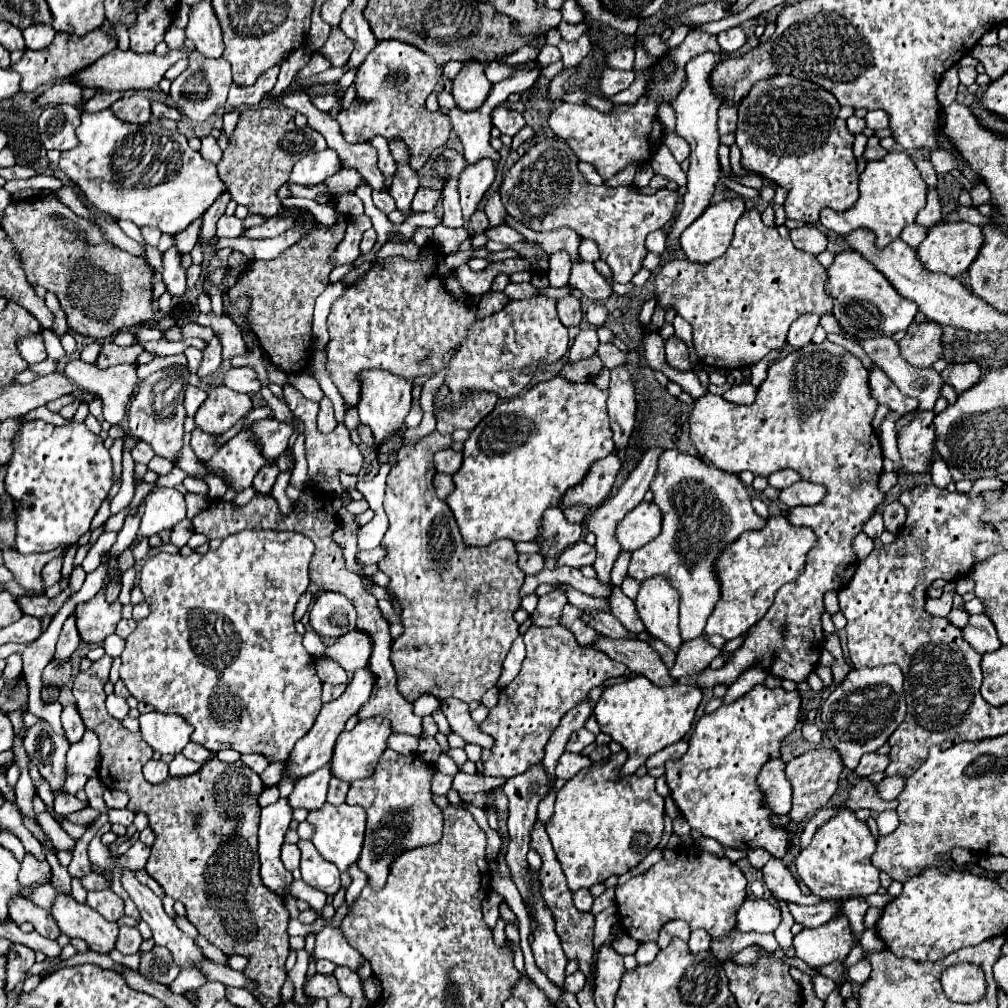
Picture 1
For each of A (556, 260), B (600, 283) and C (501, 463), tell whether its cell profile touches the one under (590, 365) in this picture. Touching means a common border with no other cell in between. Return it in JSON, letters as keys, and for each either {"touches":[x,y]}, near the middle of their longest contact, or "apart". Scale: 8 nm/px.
{"A":"apart","B":"apart","C":{"touches":[571,381]}}

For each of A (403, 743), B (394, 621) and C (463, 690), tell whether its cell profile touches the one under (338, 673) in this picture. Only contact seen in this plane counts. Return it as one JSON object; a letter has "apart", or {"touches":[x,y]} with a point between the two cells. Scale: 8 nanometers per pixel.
{"A":"apart","B":"apart","C":"apart"}

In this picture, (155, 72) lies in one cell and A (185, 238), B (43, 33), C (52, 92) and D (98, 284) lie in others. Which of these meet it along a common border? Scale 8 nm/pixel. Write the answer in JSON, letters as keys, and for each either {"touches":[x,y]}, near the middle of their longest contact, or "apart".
{"A":"apart","B":"apart","C":{"touches":[76,83]},"D":"apart"}

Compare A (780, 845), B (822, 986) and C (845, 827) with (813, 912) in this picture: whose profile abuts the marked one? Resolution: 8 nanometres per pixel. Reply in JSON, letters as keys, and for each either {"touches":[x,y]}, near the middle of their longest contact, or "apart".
{"A":"apart","B":"apart","C":{"touches":[832,897]}}

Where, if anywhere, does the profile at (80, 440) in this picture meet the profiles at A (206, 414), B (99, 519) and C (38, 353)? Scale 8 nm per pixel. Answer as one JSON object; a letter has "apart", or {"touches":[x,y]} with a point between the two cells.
{"A":"apart","B":{"touches":[95,513]},"C":"apart"}

